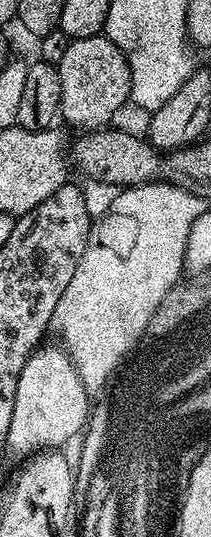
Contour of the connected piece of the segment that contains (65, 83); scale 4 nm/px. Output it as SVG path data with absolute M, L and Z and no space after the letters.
M105 35L88 39L71 40L68 51L64 51L64 59L58 64L60 75L60 103L62 104L61 120L75 125L78 131L101 130L109 126L110 121L122 109L122 104L130 101L130 65L124 59L120 47L112 43Z

